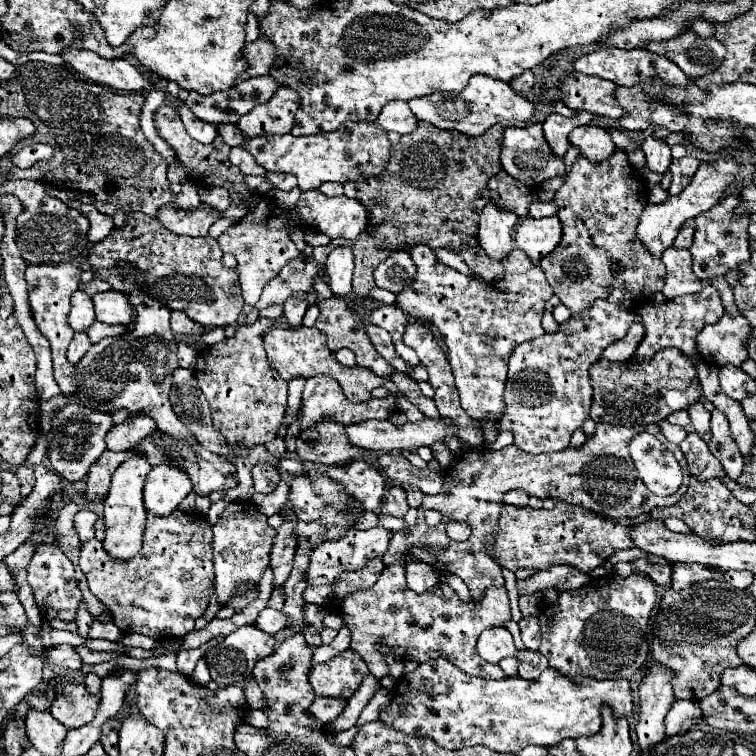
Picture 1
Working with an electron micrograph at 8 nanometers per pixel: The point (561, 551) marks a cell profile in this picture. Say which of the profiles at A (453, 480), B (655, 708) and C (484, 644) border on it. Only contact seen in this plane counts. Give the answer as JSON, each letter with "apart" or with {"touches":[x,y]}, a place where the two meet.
{"A":{"touches":[493,539]},"B":"apart","C":"apart"}

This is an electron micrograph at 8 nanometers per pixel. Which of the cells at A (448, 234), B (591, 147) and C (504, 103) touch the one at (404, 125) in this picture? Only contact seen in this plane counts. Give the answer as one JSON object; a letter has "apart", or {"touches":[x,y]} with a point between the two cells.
{"A":{"touches":[411,131]},"B":"apart","C":{"touches":[411,111]}}

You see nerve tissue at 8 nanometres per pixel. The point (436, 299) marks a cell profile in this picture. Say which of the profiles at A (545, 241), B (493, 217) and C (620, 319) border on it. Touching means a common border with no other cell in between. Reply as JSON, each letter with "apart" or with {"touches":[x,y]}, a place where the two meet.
{"A":{"touches":[527,256]},"B":{"touches":[508,253]},"C":{"touches":[506,379]}}

